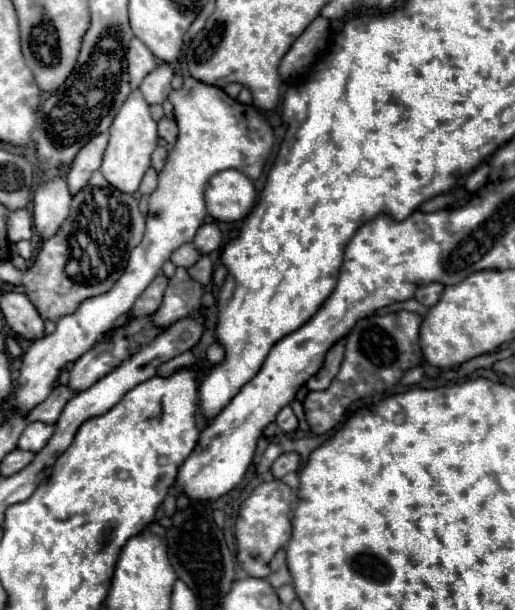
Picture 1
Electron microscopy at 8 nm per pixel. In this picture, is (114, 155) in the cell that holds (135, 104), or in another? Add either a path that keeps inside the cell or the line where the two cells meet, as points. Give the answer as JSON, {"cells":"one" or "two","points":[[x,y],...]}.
{"cells":"one","points":[[132,131]]}

